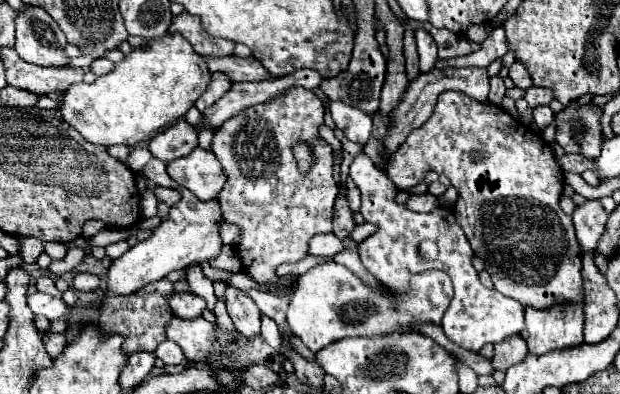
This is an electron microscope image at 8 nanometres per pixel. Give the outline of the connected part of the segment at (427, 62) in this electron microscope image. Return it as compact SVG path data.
M418 29L414 33L416 37L416 45L418 45L418 55L420 55L420 71L426 73L426 71L432 71L434 67L434 61L436 61L436 43L432 39L432 35L424 29Z

